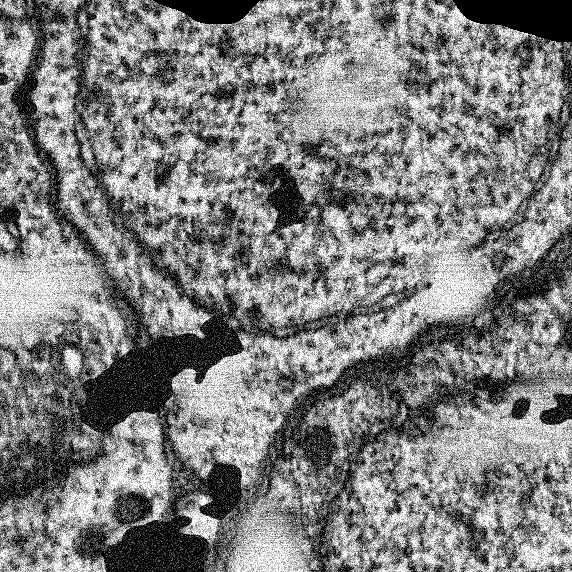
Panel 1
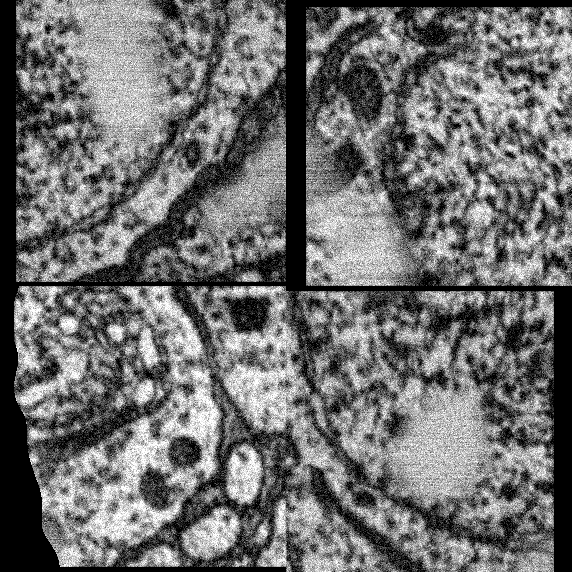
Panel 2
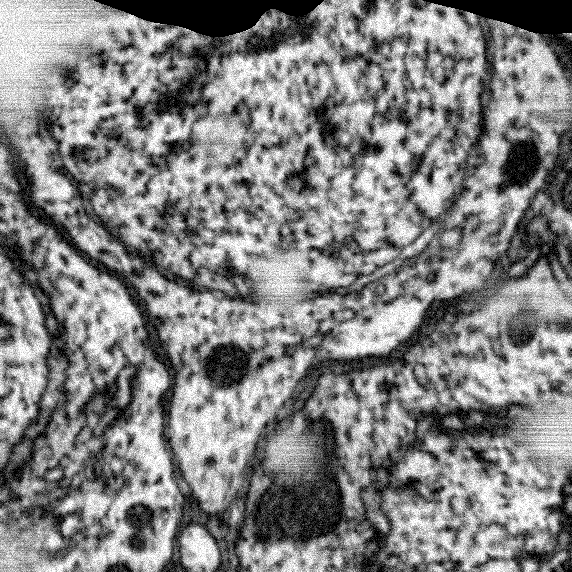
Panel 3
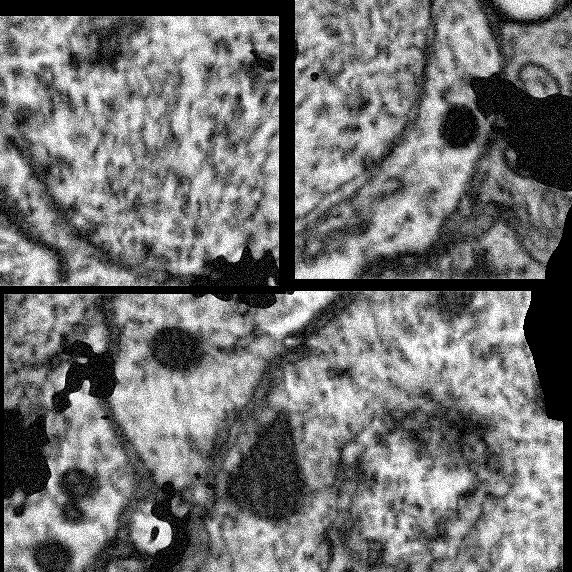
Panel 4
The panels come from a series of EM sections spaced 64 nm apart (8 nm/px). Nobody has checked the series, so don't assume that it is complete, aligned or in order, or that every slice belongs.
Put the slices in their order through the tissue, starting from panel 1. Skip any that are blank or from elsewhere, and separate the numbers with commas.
1, 2, 3, 4

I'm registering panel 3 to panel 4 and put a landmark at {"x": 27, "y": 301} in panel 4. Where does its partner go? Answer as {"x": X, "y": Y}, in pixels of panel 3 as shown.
{"x": 83, "y": 348}

